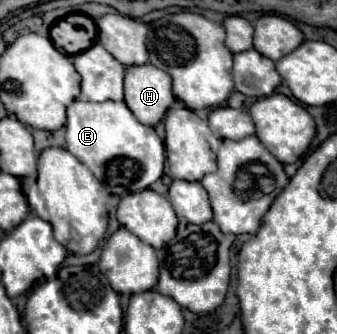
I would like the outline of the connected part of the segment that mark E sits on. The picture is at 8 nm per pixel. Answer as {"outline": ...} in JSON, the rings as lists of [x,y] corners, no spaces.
{"outline":[[[76,99],[68,107],[66,149],[84,163],[110,193],[118,197],[148,189],[162,177],[166,159],[164,141],[156,135],[154,127],[142,125],[124,101],[88,103]]]}

